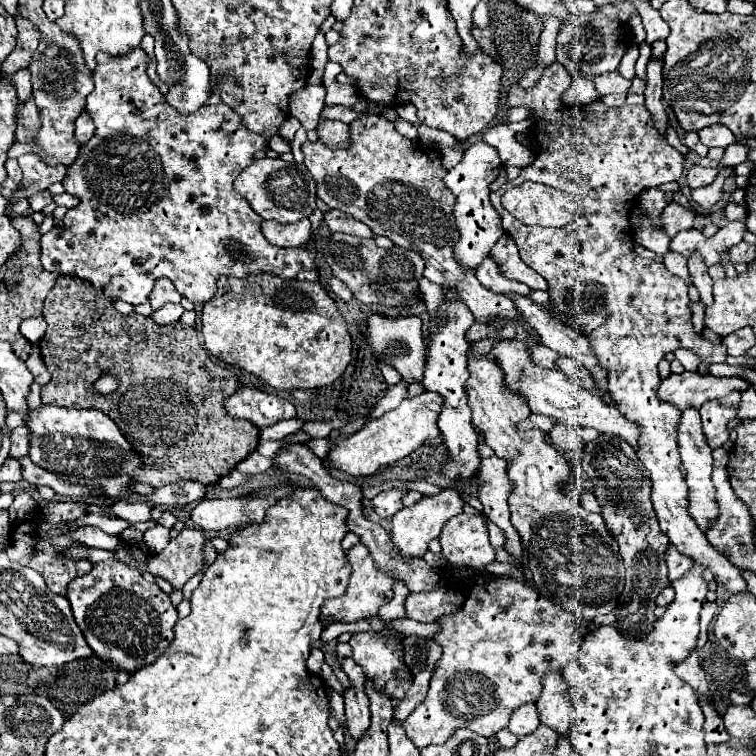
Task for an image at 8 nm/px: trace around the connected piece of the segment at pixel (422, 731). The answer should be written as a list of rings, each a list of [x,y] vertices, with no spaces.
[[[460,513],[448,519],[440,533],[442,555],[448,561],[448,569],[466,571],[462,573],[460,581],[452,581],[452,587],[464,593],[464,605],[460,611],[436,619],[440,629],[432,639],[440,643],[442,657],[434,665],[426,699],[404,721],[404,731],[420,749],[432,743],[448,741],[448,737],[452,737],[456,729],[470,729],[486,739],[496,735],[500,729],[506,729],[514,709],[540,697],[542,675],[548,671],[564,669],[574,659],[574,653],[578,651],[582,641],[582,637],[578,637],[580,625],[576,623],[574,615],[552,605],[532,587],[510,577],[496,577],[486,571],[486,567],[496,561],[496,549],[490,545],[488,527],[484,521],[484,513]]]

